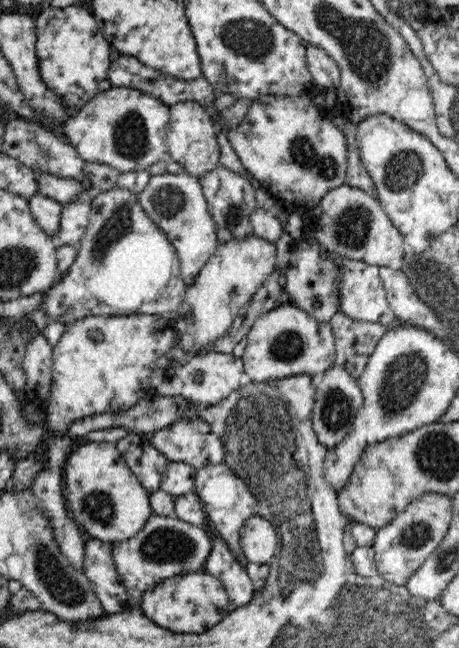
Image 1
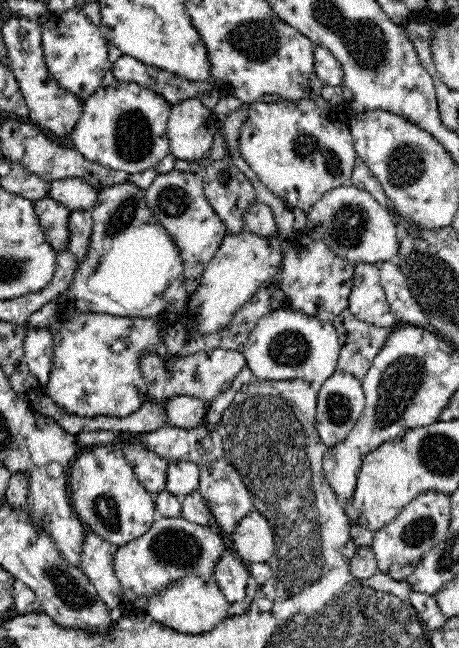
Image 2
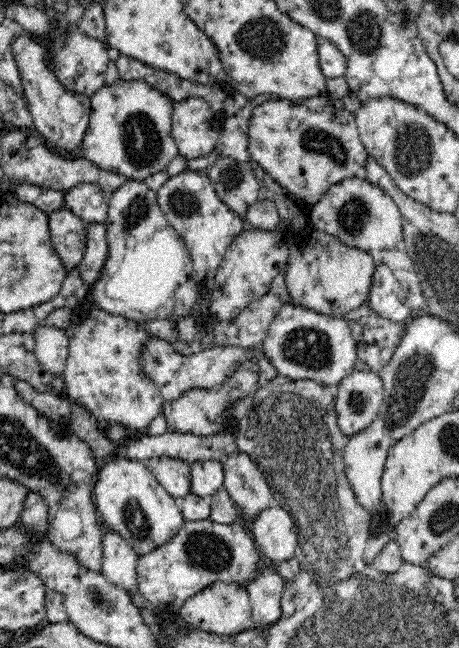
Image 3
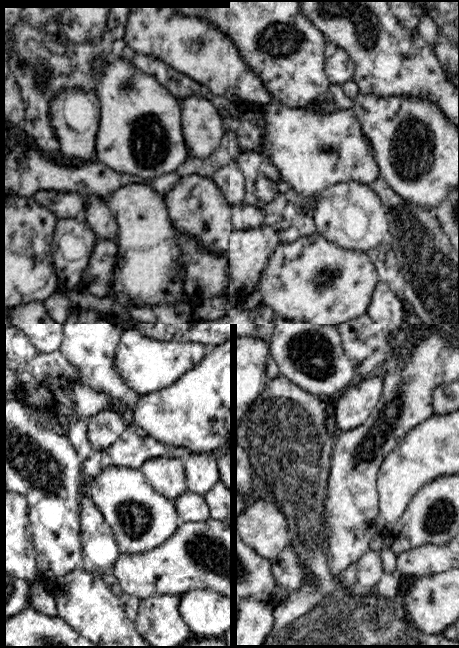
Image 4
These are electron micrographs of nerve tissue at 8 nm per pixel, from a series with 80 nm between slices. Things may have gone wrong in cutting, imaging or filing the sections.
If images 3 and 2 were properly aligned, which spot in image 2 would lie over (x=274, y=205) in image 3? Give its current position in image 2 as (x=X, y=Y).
(x=267, y=207)

